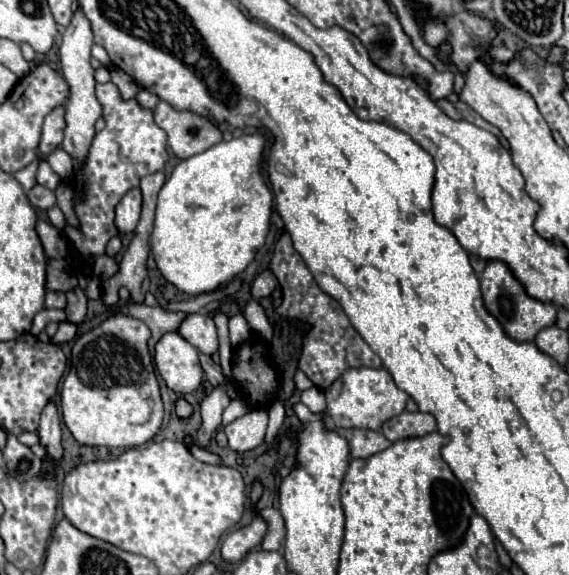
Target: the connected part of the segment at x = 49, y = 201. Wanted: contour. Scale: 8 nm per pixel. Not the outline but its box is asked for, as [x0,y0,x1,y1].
[28,185,56,209]

